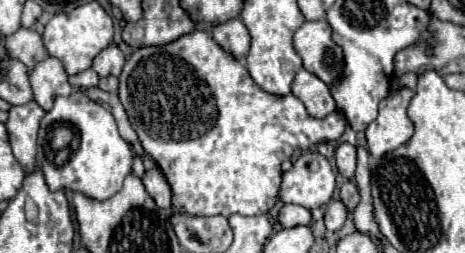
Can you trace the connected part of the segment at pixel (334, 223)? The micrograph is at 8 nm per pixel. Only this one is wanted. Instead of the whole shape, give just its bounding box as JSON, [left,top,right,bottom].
[326,201,346,231]

